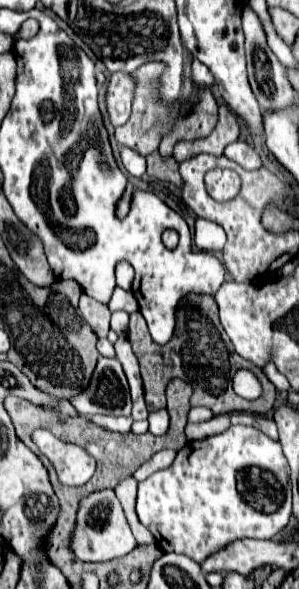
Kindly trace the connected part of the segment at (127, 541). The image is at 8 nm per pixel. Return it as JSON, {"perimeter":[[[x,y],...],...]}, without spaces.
{"perimeter":[[[112,489],[94,491],[80,501],[76,525],[74,525],[72,539],[70,539],[70,549],[78,559],[82,559],[82,561],[110,561],[110,559],[128,555],[130,549],[134,549],[134,547],[136,547],[136,541],[132,537],[128,523],[126,523],[120,501],[116,499]]]}

